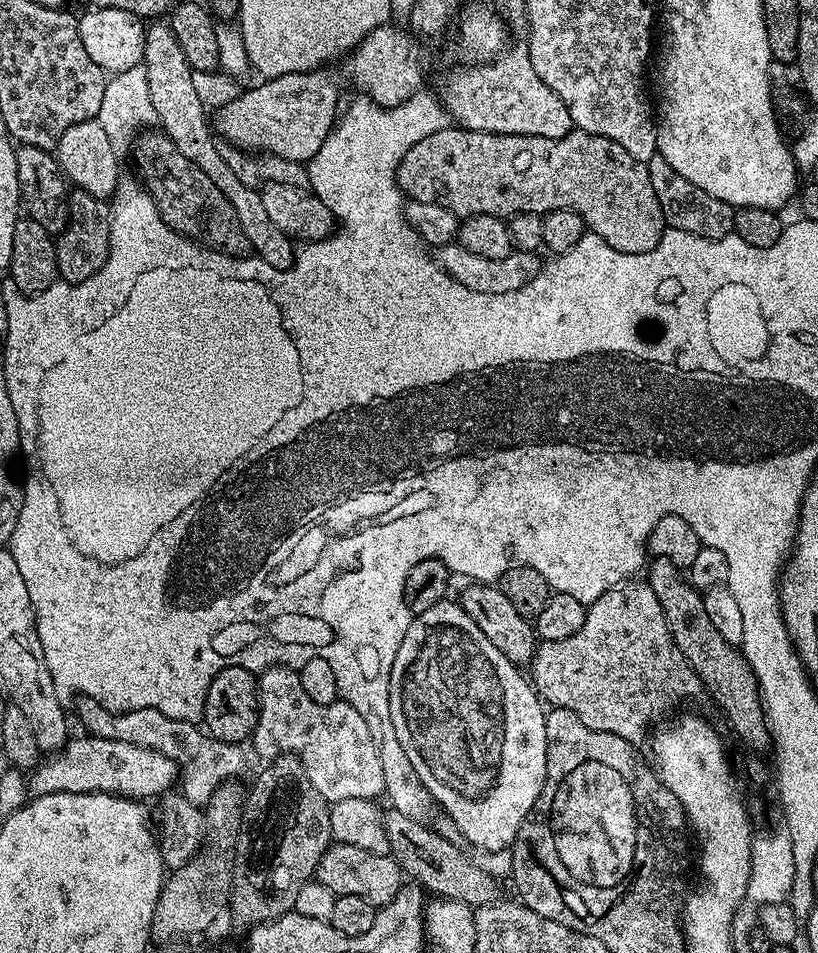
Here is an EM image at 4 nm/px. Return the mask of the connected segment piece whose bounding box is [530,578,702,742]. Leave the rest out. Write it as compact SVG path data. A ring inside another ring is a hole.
M640 578L625 580L623 584L604 592L602 598L587 605L587 609L582 630L578 630L578 634L537 643L536 653L530 661L530 680L541 701L578 714L582 726L590 730L618 734L623 740L636 742L651 720L670 711L679 700L701 695L702 685L698 674L689 666L686 658L682 658L670 634L666 614L662 614L662 606L647 582Z

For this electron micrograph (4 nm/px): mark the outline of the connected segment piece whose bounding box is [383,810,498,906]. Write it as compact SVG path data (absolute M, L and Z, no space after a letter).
M395 810L383 813L386 838L390 838L391 855L405 873L421 888L445 900L457 900L473 906L489 904L497 899L497 877L491 876L483 863L471 860L456 844L451 844L444 836L439 836L425 823Z

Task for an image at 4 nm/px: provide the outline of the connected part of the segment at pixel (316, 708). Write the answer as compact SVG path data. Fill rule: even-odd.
M273 666L263 669L259 673L256 685L256 702L258 715L256 728L252 731L250 744L256 747L256 752L261 756L261 761L271 762L278 756L291 754L304 763L306 778L322 794L322 798L329 802L335 802L342 798L366 798L376 800L383 793L384 778L382 776L382 758L378 758L378 750L374 746L374 738L370 738L370 726L347 702L340 704L319 704L312 700L310 693L304 689L300 681L299 671Z

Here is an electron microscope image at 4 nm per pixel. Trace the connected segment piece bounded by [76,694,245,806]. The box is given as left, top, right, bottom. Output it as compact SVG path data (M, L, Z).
M88 694L81 696L84 697L77 702L76 712L84 723L85 733L118 742L130 742L134 746L166 754L166 758L173 760L182 769L182 779L178 788L185 799L192 804L208 805L211 796L219 787L235 781L237 779L235 776L240 776L244 772L245 749L239 744L227 744L215 740L203 727L197 726L193 721L182 720L175 715L167 716L156 708L136 708L133 712L124 712L121 716L115 716L114 713L107 712L98 701L91 700Z

